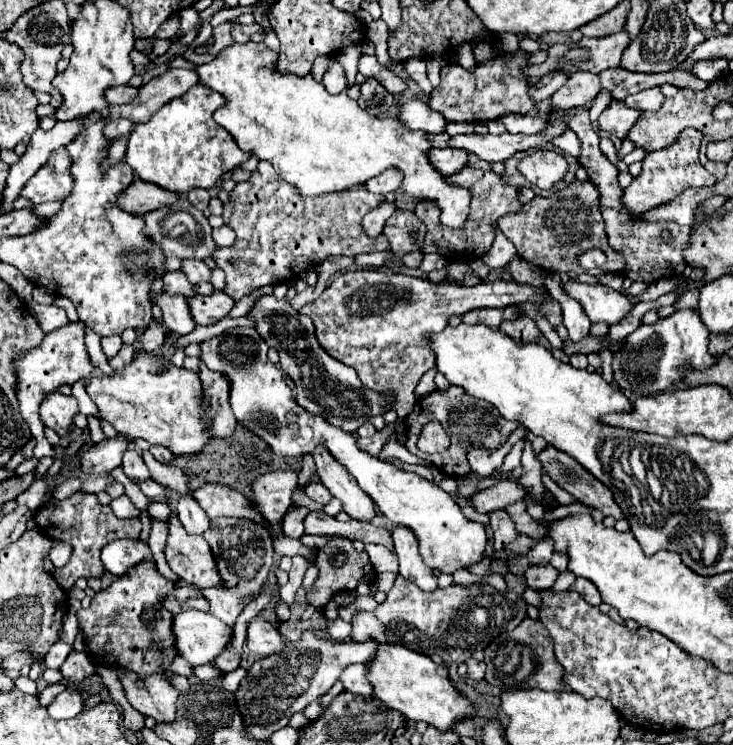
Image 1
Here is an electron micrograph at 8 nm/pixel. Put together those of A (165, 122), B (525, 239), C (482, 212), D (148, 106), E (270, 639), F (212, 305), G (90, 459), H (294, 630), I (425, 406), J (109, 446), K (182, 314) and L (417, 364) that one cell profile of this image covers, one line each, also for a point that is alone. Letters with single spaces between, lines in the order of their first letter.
A
B
C
D
E
F
G J
H
I
K
L

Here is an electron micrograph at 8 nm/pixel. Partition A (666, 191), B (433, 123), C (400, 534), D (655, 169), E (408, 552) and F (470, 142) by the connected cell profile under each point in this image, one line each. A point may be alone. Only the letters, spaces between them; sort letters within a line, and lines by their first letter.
A D
B
C E
F

